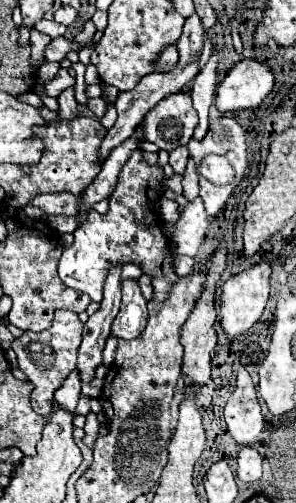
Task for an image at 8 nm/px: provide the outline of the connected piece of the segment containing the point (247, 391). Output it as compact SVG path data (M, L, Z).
M239 369L235 391L223 411L227 429L239 445L251 445L259 439L259 431L265 429L265 419L261 415L255 387L245 369Z

